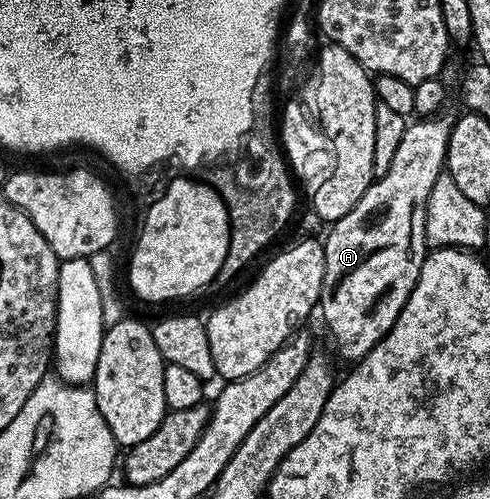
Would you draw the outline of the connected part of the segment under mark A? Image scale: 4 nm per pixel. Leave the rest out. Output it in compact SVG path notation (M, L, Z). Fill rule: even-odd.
M442 115L419 117L408 122L405 137L401 137L401 145L389 164L389 173L378 176L357 201L357 205L353 205L353 209L349 209L345 217L330 224L331 232L328 233L327 239L322 240L325 277L321 285L317 311L318 314L323 314L323 323L343 359L364 359L385 338L389 329L393 329L405 301L409 301L409 293L413 293L415 282L421 273L421 265L427 259L427 202L429 193L433 193L437 177L445 171L449 133L453 122L452 116Z

